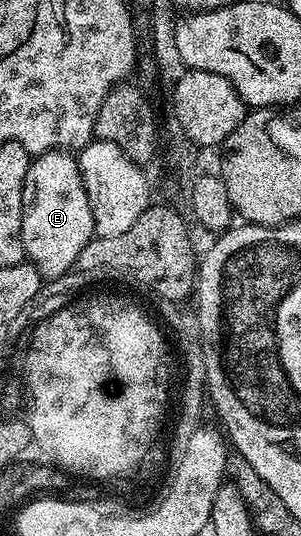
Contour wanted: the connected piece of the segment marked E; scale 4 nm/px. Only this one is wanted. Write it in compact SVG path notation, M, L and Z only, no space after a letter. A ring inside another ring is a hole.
M49 150L30 161L23 188L21 239L25 257L46 279L77 266L77 258L95 237L93 209L83 184L81 163L70 151Z

